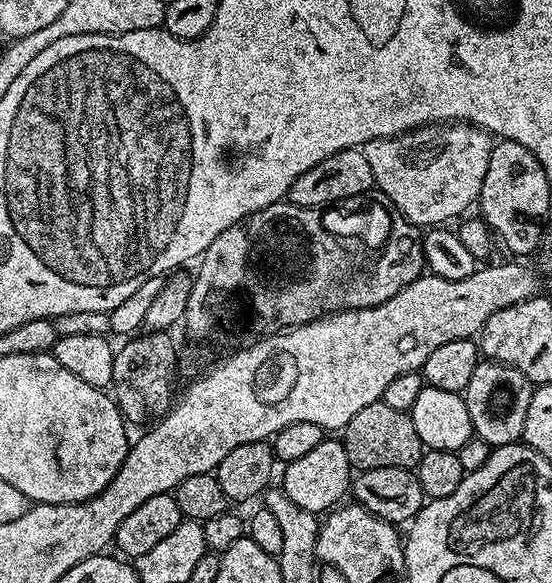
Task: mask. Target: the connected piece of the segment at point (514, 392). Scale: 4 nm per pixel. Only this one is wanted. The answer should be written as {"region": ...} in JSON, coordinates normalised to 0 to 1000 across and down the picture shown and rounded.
{"region":[[[866,617],[853,657],[846,657],[839,676],[846,691],[846,712],[853,712],[857,741],[888,767],[926,763],[944,756],[947,724],[955,712],[955,696],[962,693],[967,659],[933,630],[918,630],[902,619]]]}

